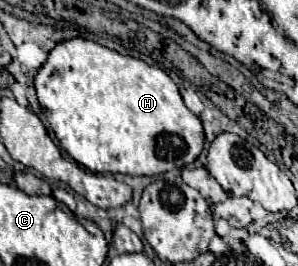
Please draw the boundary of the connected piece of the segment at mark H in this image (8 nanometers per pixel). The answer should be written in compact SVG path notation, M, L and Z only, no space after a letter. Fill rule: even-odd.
M71 38L59 42L47 56L47 62L35 76L39 104L47 110L61 148L81 166L91 172L155 176L173 168L191 164L203 150L201 120L183 104L177 84L157 66L149 66L139 58L123 56L93 40Z

